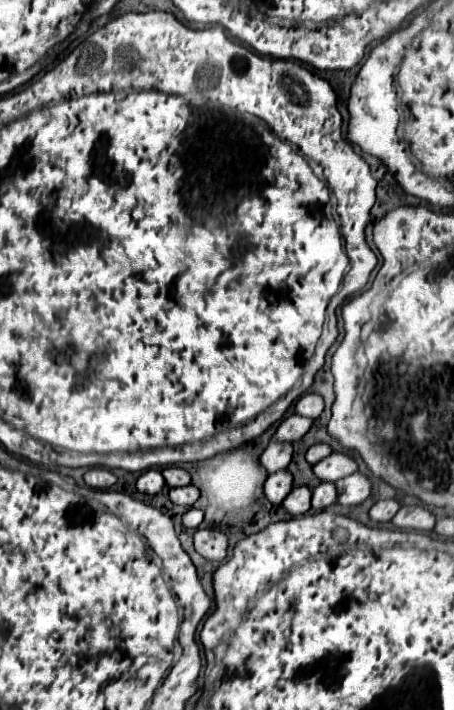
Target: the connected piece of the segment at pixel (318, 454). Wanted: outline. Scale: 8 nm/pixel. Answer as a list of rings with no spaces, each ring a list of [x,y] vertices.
[[[320,442],[320,444],[314,444],[314,446],[306,452],[306,460],[308,460],[310,464],[316,464],[316,462],[320,462],[322,458],[326,458],[328,454],[332,454],[332,446]]]

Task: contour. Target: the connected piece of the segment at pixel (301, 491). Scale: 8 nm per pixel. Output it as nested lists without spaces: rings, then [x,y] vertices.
[[[298,486],[298,488],[292,488],[288,498],[284,498],[282,506],[292,516],[300,516],[300,514],[306,514],[310,510],[310,498],[312,498],[310,488],[308,486]]]

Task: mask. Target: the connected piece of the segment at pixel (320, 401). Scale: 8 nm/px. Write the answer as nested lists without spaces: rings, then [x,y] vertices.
[[[304,394],[296,402],[296,414],[308,416],[308,418],[318,418],[324,410],[324,398],[320,394]]]

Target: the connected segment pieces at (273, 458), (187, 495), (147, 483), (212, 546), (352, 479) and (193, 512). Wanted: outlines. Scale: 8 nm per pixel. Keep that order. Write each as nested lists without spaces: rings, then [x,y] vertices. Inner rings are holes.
[[[272,440],[268,444],[268,448],[264,450],[260,462],[268,470],[268,474],[274,474],[278,470],[288,468],[288,464],[292,460],[292,452],[294,452],[294,448],[292,448],[290,442],[276,442],[276,440]]]
[[[188,484],[188,486],[182,486],[182,488],[172,488],[170,490],[170,500],[174,504],[186,506],[186,508],[190,508],[198,500],[198,496],[200,496],[200,492],[198,492],[198,488],[194,484]]]
[[[146,470],[136,482],[136,488],[144,494],[158,494],[162,486],[164,486],[164,476],[160,474],[160,470]]]
[[[196,530],[194,548],[206,560],[222,562],[228,550],[228,538],[218,530]]]
[[[354,472],[348,478],[342,478],[340,482],[336,482],[336,488],[338,488],[338,502],[342,506],[356,506],[370,496],[372,482],[368,476]]]
[[[190,508],[190,510],[186,510],[186,512],[182,514],[182,524],[184,524],[184,528],[198,528],[200,522],[202,522],[202,518],[204,518],[202,510]]]

